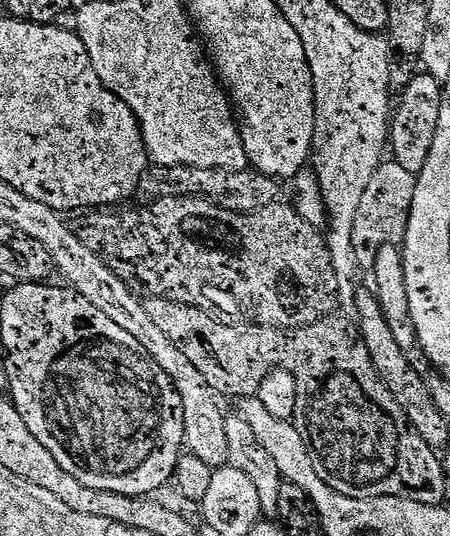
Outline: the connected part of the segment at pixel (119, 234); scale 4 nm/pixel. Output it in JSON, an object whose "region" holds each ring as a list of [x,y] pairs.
{"region":[[[168,195],[156,198],[156,203],[151,203],[148,207],[139,207],[136,211],[127,211],[124,215],[110,215],[112,212],[107,209],[95,209],[90,213],[84,214],[80,223],[74,224],[75,233],[85,246],[93,253],[105,261],[125,285],[134,289],[136,292],[144,293],[156,299],[168,299],[184,303],[190,307],[196,307],[202,311],[209,311],[212,315],[224,320],[234,321],[239,325],[254,325],[257,327],[308,327],[317,321],[334,316],[335,306],[339,303],[339,287],[341,281],[335,272],[333,257],[327,248],[327,240],[324,232],[318,227],[307,224],[298,215],[294,206],[285,205],[286,202],[280,201],[272,203],[270,207],[254,211],[248,215],[238,215],[235,211],[221,209],[215,203],[210,203],[208,199],[186,199],[185,197],[169,197]]]}

